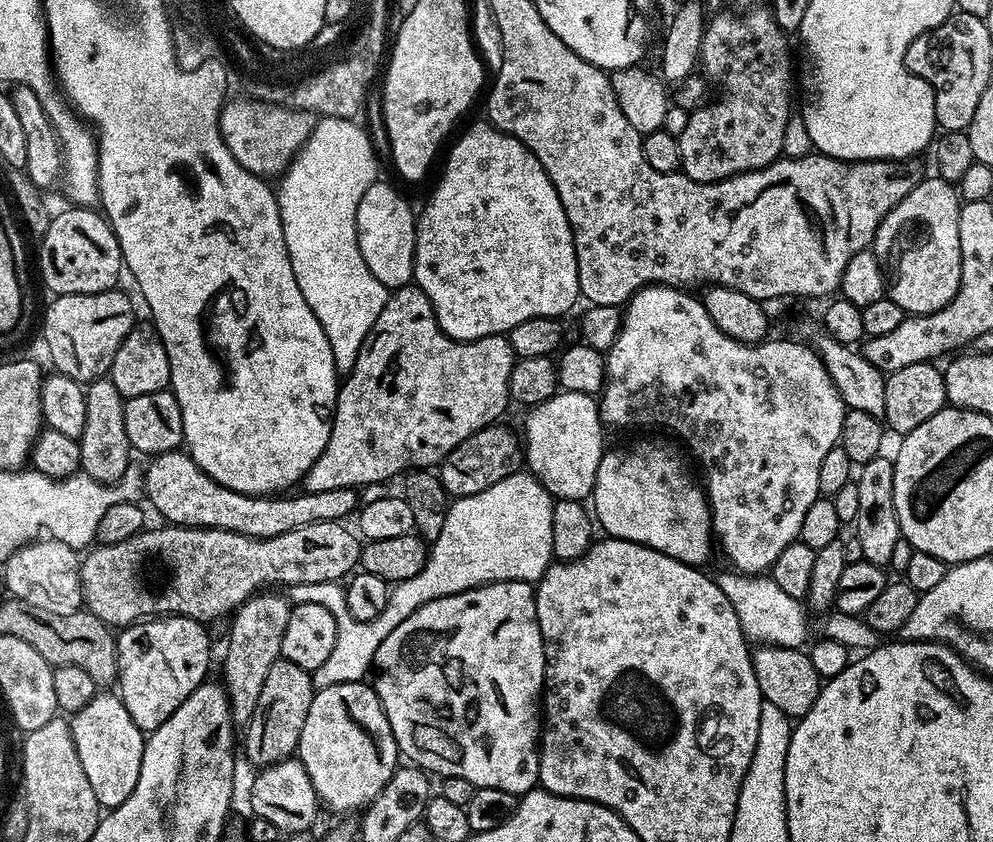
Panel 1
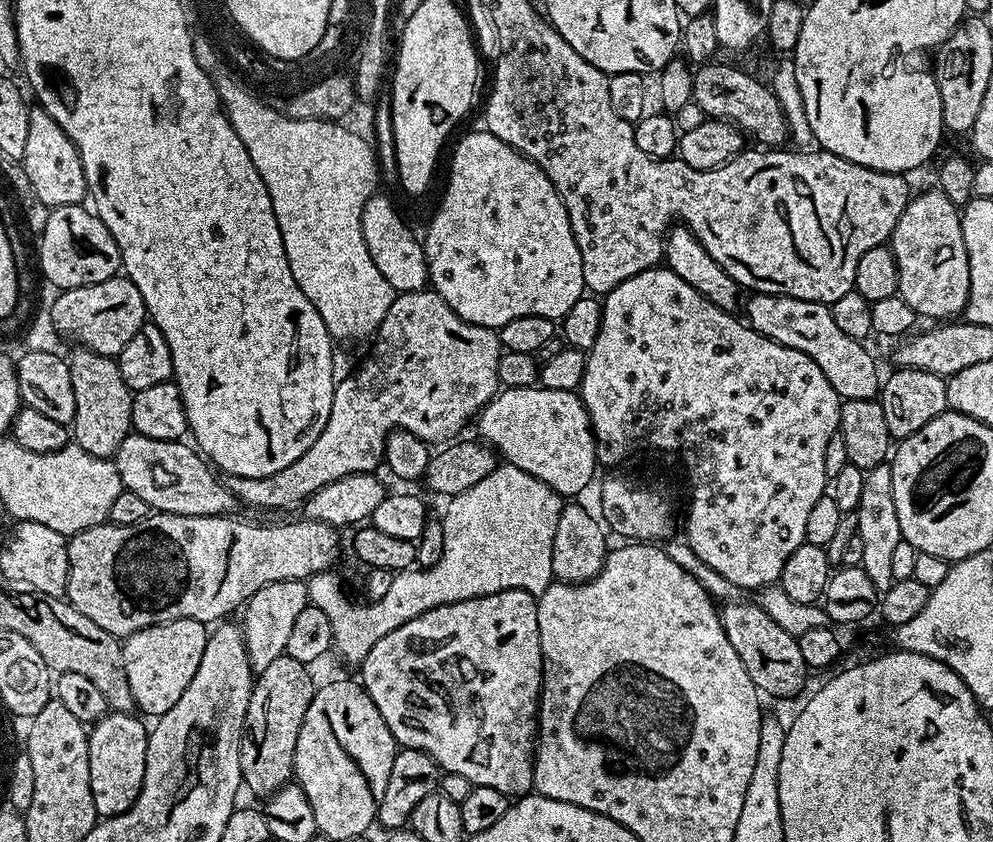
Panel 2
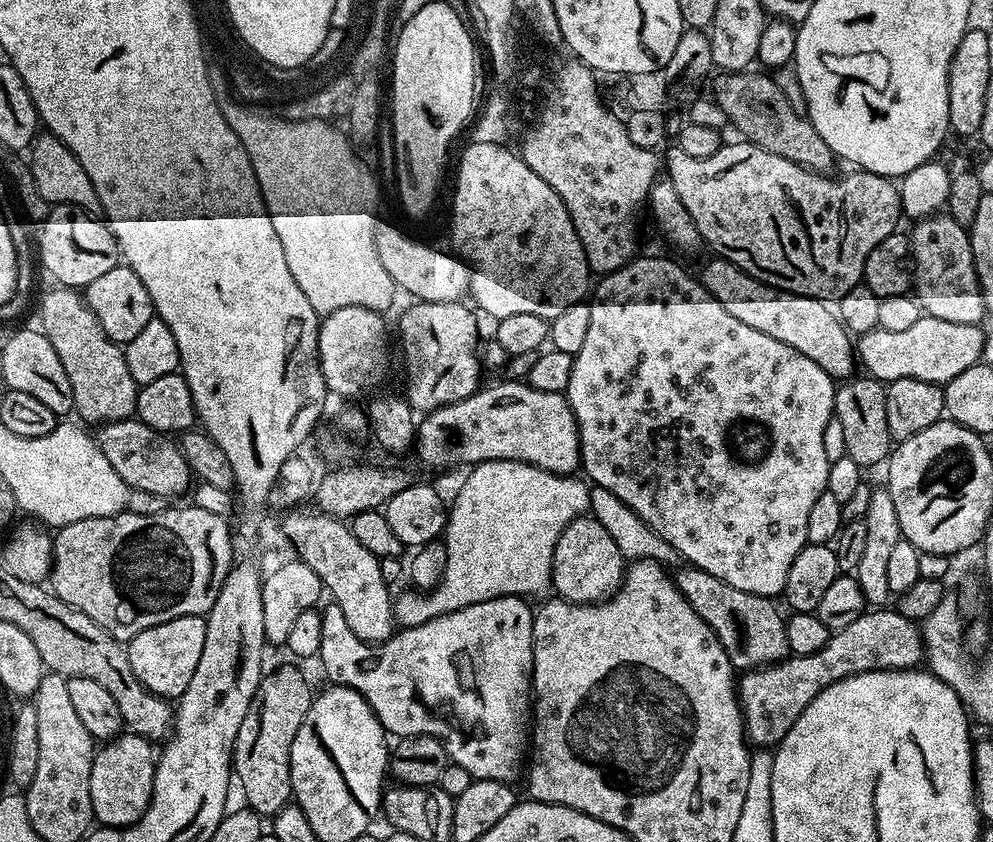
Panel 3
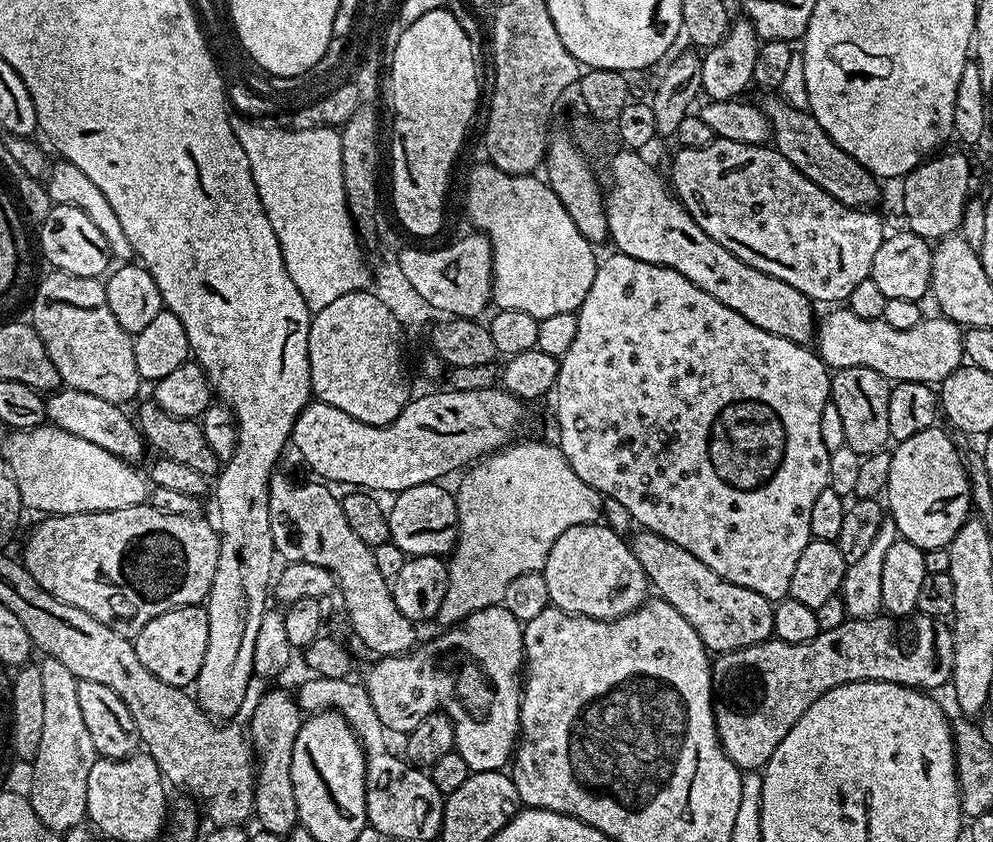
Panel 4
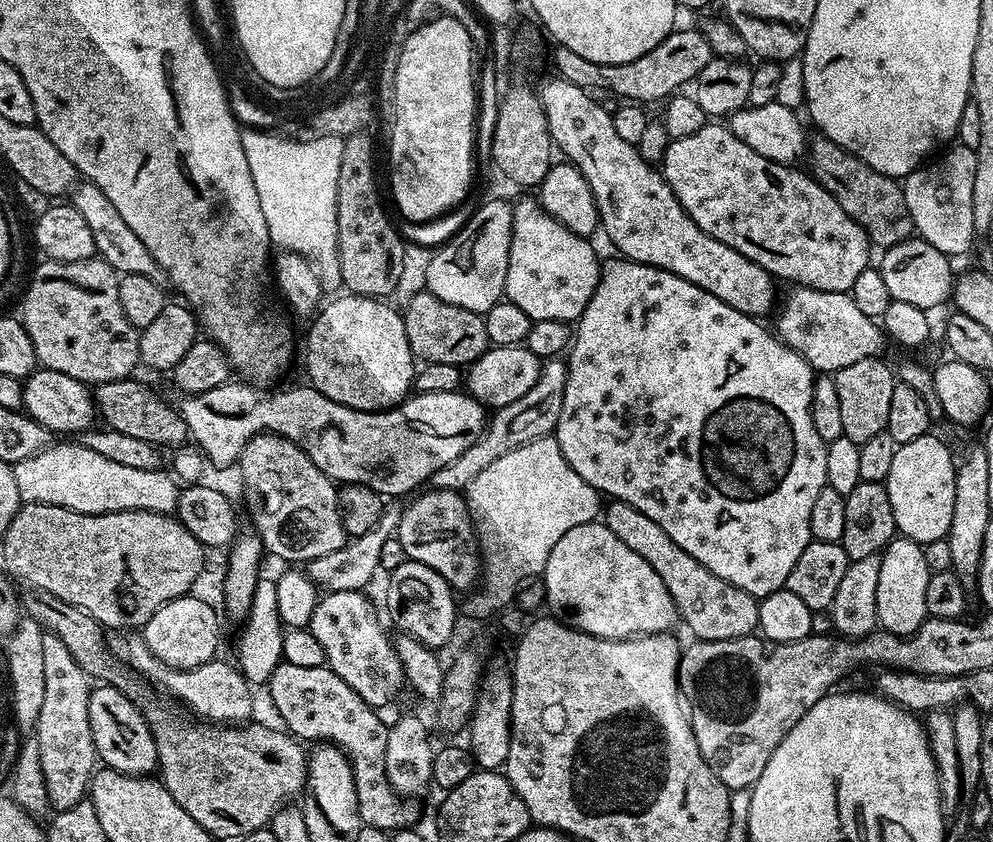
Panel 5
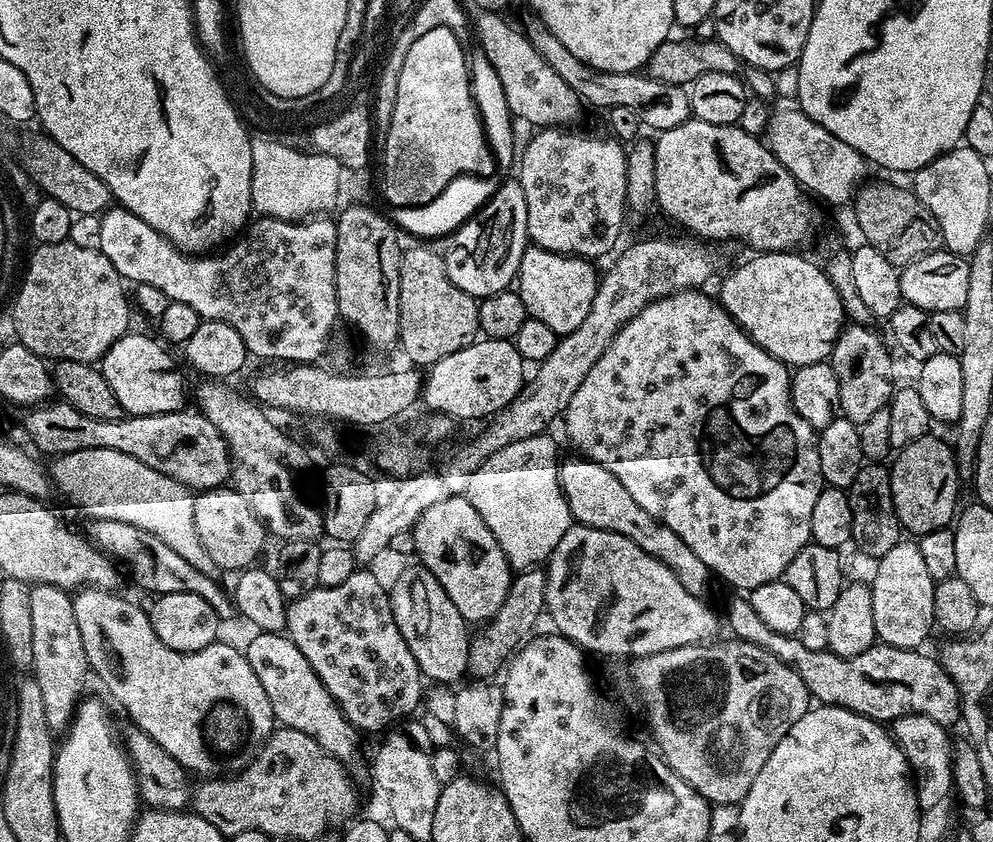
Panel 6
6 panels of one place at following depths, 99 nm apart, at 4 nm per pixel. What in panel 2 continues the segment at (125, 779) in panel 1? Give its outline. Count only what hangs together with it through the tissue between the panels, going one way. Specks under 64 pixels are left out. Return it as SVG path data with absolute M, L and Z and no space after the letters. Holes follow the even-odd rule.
M109 711L107 716L91 725L88 734L90 794L94 794L94 810L97 817L117 816L130 810L130 806L134 806L142 790L142 778L146 774L149 734L149 729L146 724L144 728L143 722L145 723L136 714Z

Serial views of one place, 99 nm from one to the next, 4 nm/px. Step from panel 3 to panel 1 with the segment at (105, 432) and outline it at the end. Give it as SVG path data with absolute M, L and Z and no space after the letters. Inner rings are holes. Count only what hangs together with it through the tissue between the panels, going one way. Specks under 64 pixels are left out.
M187 451L163 452L161 456L151 457L147 463L148 469L144 472L144 488L148 491L148 500L152 503L151 507L172 526L221 528L227 532L237 532L243 536L251 536L253 540L269 540L314 522L326 522L327 520L344 522L347 521L346 518L352 511L354 511L353 513L357 511L356 495L358 495L358 492L355 488L339 488L338 490L322 490L321 492L304 490L301 491L301 496L292 496L290 498L286 498L287 496L276 496L273 498L246 496L242 495L241 492L234 492L229 488L224 488L221 484L210 479L193 462Z

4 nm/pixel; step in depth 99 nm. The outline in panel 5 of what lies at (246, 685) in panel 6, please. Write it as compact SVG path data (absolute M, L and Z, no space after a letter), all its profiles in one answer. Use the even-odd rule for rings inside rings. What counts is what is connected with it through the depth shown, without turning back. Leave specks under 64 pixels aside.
M112 634L107 637L106 643L117 661L123 662L131 671L139 674L149 685L155 686L173 701L179 702L193 717L225 726L239 725L251 717L248 715L252 712L253 689L235 663L227 664L223 658L217 658L197 668L178 670L158 662L158 658L150 654L143 635Z

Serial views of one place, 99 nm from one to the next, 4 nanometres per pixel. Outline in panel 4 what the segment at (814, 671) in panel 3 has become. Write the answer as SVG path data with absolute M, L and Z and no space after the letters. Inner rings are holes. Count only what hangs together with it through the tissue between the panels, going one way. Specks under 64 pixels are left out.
M887 614L872 616L868 620L848 618L845 619L842 626L834 626L834 630L820 632L810 642L791 644L790 642L782 642L781 640L773 638L764 640L761 644L755 644L754 646L735 648L733 652L719 653L719 655L712 660L712 695L714 697L714 711L716 713L716 733L720 739L720 745L724 747L724 753L744 772L754 772L763 769L764 765L770 762L774 750L778 750L778 746L782 743L782 738L786 738L786 734L790 734L790 730L796 725L798 718L802 718L802 714L806 714L806 710L810 710L810 706L814 706L814 702L818 702L818 698L822 698L822 694L826 694L830 690L834 690L843 684L866 682L867 680L901 684L907 688L936 690L932 688L940 688L943 684L945 687L945 685L951 681L953 666L954 638L952 637L951 627L949 627L943 619L935 616L922 616L919 614L913 615L911 618L897 618Z

